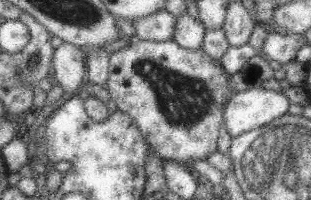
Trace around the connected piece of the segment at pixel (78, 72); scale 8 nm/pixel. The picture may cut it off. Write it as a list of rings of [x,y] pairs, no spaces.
[[[62,42],[53,50],[50,80],[65,93],[76,95],[77,87],[83,85],[81,81],[85,75],[85,64],[79,46]]]

